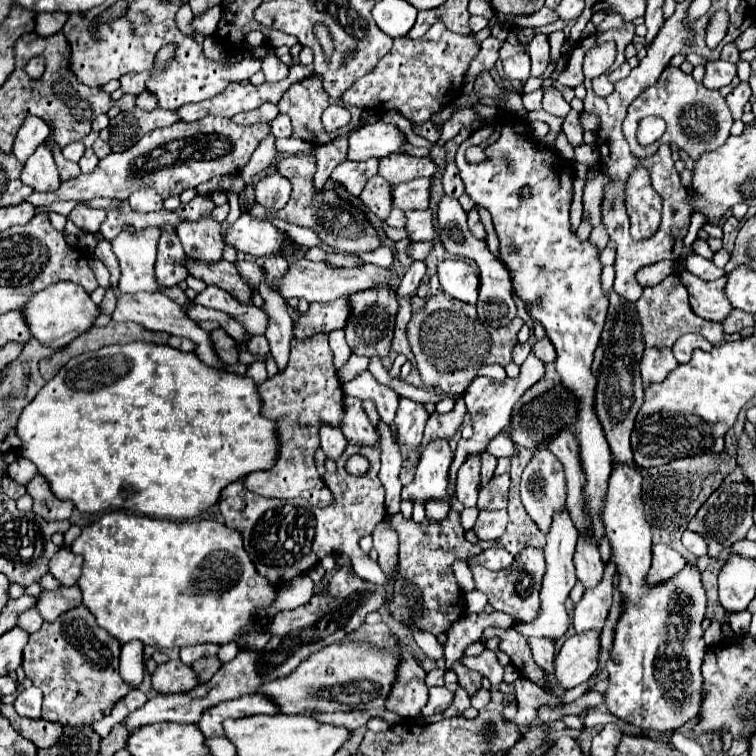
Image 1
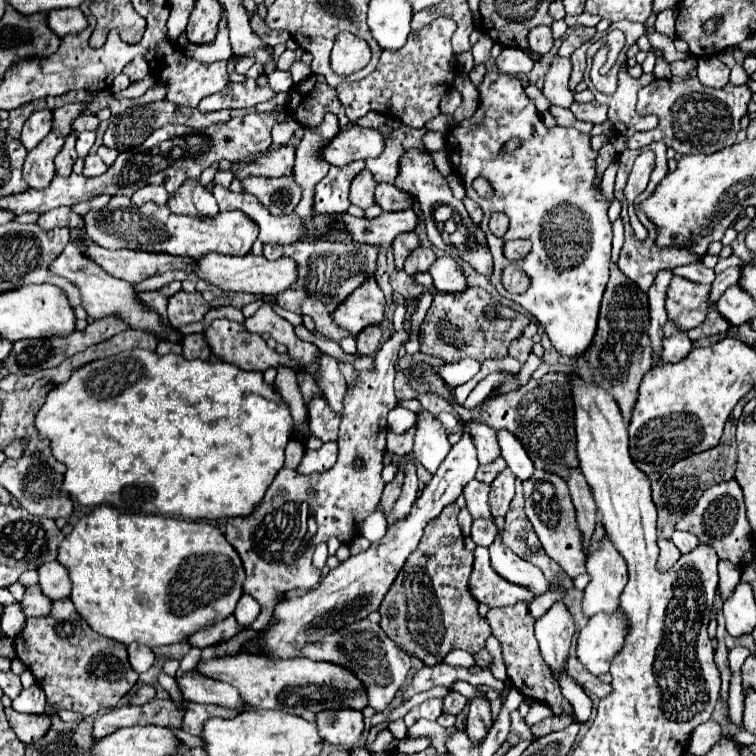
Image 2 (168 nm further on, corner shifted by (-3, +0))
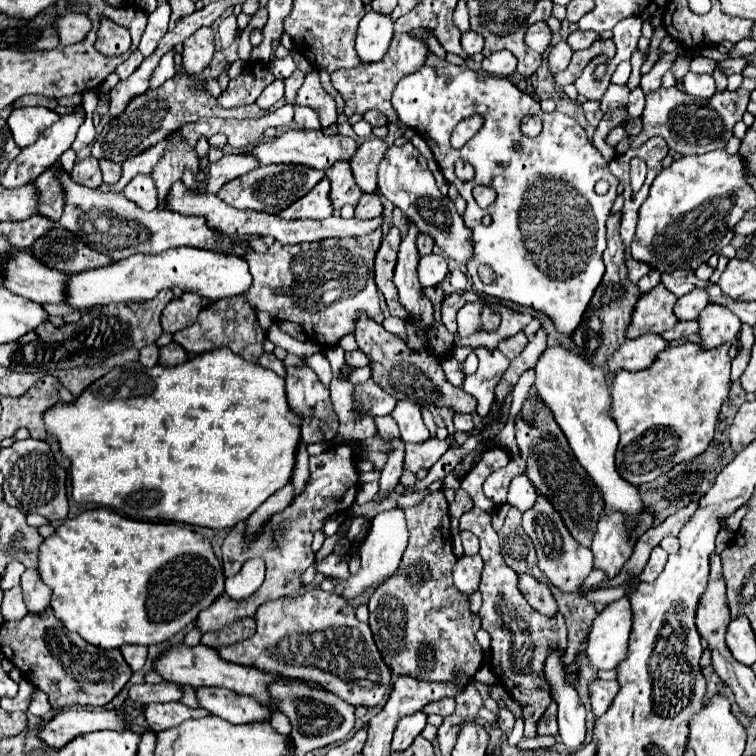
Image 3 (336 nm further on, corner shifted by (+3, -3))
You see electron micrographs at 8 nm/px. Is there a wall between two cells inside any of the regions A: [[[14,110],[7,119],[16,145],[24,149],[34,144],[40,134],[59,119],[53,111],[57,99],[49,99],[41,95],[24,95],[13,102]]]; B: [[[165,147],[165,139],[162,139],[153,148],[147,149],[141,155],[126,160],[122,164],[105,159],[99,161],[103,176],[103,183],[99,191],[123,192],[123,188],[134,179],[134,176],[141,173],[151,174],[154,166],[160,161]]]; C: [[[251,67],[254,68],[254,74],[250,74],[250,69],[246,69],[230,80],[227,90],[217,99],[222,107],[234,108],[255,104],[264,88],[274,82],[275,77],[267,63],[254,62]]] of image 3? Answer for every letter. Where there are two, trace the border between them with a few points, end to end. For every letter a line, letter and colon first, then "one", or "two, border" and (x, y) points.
A: two, border (15, 108), (22, 106), (45, 106), (52, 109)
B: two, border (121, 164), (121, 173), (117, 181), (111, 185), (103, 183)
C: one

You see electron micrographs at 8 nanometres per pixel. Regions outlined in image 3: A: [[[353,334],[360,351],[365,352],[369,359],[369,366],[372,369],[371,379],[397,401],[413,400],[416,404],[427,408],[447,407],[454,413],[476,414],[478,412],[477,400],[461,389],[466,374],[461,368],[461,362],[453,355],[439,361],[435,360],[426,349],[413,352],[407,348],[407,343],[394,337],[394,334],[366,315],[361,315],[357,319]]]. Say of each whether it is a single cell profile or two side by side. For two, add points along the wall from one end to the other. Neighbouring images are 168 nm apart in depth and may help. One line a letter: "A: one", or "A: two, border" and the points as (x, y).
A: two, border (439, 361), (438, 363), (443, 371), (443, 375), (455, 387), (460, 389)

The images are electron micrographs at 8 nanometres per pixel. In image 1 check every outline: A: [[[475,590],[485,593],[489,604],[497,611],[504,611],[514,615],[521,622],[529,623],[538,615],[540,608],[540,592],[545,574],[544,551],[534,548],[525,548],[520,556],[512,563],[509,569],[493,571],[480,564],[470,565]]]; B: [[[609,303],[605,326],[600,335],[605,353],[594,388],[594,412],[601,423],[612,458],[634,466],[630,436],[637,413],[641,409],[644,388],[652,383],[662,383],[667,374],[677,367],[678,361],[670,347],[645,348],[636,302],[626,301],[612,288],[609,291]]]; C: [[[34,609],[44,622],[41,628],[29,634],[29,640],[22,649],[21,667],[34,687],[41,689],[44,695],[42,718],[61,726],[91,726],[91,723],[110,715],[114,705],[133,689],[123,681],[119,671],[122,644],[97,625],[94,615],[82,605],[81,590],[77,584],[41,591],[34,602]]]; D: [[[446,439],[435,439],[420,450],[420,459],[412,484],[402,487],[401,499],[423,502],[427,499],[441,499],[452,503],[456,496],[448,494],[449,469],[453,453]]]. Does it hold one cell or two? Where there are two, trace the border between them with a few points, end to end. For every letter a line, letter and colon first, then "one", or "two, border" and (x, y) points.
A: one
B: two, border (646, 348), (639, 364), (641, 382), (644, 387)
C: two, border (81, 605), (73, 605), (51, 622), (44, 622)
D: one

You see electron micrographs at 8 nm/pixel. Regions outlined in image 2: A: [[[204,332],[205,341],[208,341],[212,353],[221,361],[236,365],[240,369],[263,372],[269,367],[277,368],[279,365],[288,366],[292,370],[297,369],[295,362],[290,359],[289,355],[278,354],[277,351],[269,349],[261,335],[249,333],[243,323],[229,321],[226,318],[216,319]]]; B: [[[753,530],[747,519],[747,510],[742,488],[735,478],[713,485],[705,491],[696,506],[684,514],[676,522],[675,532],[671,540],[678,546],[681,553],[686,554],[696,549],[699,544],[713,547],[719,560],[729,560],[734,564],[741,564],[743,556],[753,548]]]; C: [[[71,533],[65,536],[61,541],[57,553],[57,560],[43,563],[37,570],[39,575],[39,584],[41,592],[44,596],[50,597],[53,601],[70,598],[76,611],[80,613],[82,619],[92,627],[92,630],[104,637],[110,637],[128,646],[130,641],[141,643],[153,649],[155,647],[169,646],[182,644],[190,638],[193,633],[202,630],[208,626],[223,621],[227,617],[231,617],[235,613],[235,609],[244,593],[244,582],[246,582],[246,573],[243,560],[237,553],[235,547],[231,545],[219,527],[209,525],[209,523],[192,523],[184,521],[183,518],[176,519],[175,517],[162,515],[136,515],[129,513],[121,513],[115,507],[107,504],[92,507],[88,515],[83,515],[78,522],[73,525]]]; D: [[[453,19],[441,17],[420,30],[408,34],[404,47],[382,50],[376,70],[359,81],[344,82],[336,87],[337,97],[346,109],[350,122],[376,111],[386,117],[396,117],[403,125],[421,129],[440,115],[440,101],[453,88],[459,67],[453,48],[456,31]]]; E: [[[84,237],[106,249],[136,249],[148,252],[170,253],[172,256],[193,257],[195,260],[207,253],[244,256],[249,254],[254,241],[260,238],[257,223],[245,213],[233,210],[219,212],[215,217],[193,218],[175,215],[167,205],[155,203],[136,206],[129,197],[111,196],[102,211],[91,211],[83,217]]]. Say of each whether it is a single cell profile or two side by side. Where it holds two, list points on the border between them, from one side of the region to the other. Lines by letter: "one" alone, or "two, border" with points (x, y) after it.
A: one
B: two, border (675, 530), (681, 529), (691, 532), (699, 543)
C: two, border (56, 560), (68, 571), (71, 581), (69, 597)
D: one
E: one

